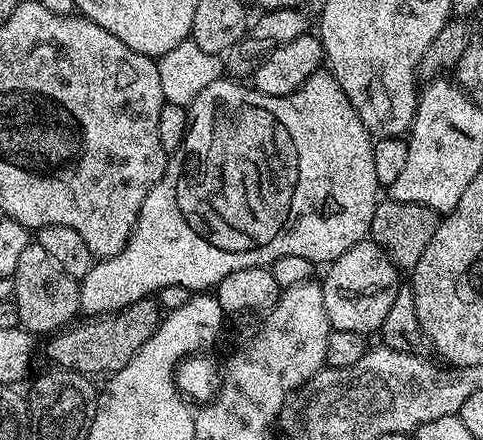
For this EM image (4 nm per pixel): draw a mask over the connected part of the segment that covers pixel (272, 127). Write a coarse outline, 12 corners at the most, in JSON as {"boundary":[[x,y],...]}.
{"boundary":[[331,72],[221,76],[85,315],[369,237],[373,139]]}

